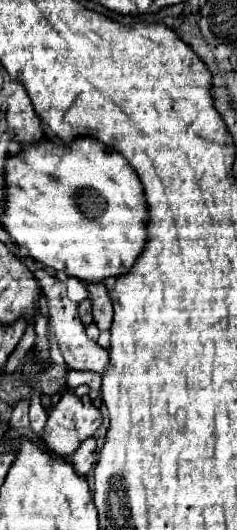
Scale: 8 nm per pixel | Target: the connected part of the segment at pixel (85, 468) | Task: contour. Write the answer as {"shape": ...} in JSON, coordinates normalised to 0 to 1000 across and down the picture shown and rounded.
{"shape":[[[392,826],[350,830],[342,842],[316,849],[316,857],[300,860],[300,872],[325,894],[376,894],[401,868],[409,868],[409,838]]]}

